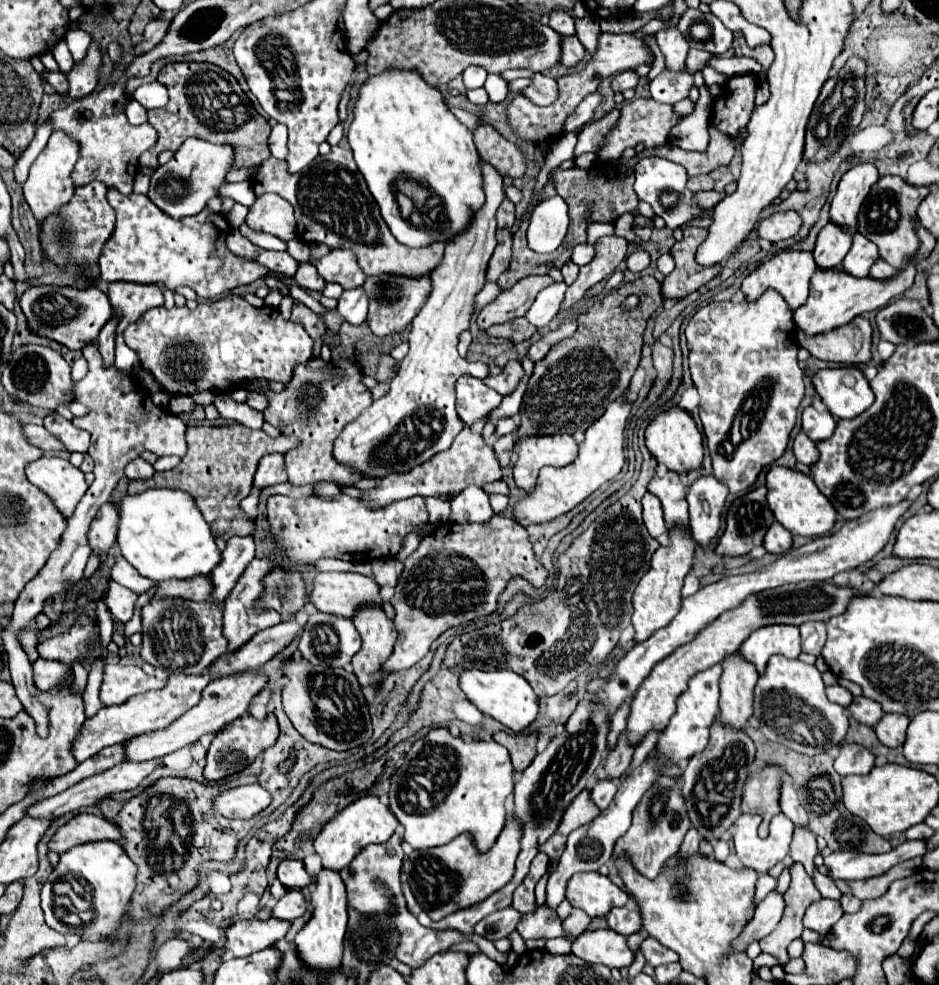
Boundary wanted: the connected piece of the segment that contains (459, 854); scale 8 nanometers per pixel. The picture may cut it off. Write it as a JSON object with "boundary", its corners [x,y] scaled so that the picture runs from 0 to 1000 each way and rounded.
{"boundary":[[[541,830],[528,857],[518,867],[511,867],[507,863],[498,847],[492,847],[469,861],[441,863],[432,871],[428,885],[435,889],[437,904],[447,922],[460,934],[469,934],[477,928],[483,928],[490,922],[498,922],[505,920],[507,916],[513,916],[515,912],[520,912],[522,908],[526,908],[545,893],[547,875],[554,863],[554,849],[556,843],[552,835],[547,830]]]}

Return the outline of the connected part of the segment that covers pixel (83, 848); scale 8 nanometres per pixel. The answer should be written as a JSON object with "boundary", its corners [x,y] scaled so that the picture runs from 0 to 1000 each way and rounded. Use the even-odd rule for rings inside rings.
{"boundary":[[[96,855],[96,857],[85,857],[72,865],[68,865],[64,869],[62,879],[58,881],[58,885],[51,889],[49,897],[45,899],[45,924],[49,928],[49,938],[55,944],[62,944],[66,948],[85,948],[89,954],[98,952],[98,950],[106,950],[109,954],[124,954],[126,952],[126,942],[128,936],[134,930],[134,920],[138,916],[138,910],[143,906],[145,899],[145,879],[141,877],[141,873],[136,871],[136,867],[132,865],[132,861],[126,855]],[[70,887],[79,887],[79,889],[87,889],[96,902],[98,902],[98,922],[100,922],[100,934],[96,938],[89,938],[85,942],[75,942],[70,938],[66,938],[60,930],[55,930],[55,899],[62,891],[70,889]]]}

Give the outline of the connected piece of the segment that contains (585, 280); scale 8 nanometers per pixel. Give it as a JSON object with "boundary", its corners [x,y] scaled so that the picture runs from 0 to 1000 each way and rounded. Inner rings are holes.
{"boundary":[[[658,240],[639,242],[635,248],[635,262],[626,270],[620,270],[613,286],[609,290],[605,290],[603,305],[599,309],[599,317],[605,315],[609,309],[613,309],[626,292],[630,292],[639,284],[647,282],[658,272],[658,268],[665,266],[667,252],[669,252],[669,246],[665,242],[658,242]]]}

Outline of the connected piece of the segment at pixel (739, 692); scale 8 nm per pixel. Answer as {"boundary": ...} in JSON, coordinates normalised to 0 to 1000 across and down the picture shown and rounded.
{"boundary":[[[777,664],[769,670],[769,688],[767,688],[767,733],[771,733],[771,737],[777,737],[782,741],[792,741],[797,737],[797,731],[801,727],[801,717],[803,717],[803,696],[807,690],[807,682],[805,676],[799,676],[797,672],[792,672],[790,668],[786,668],[784,664]]]}

